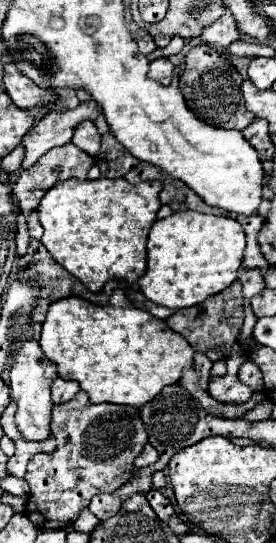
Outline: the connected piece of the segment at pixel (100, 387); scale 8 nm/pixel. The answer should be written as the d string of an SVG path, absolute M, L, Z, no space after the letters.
M66 298L50 304L46 320L42 324L40 346L48 360L56 362L58 374L66 380L76 380L84 392L88 392L94 404L112 402L112 404L128 404L142 406L148 404L158 392L162 392L168 384L178 384L182 370L194 364L194 348L188 344L184 336L170 330L164 320L134 308L130 302L94 306L84 298Z

